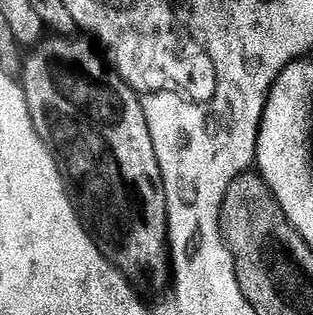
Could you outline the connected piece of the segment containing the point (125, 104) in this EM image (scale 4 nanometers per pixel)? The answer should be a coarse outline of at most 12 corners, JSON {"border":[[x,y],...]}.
{"border":[[84,36],[22,62],[26,104],[100,251],[170,282],[141,95]]}

